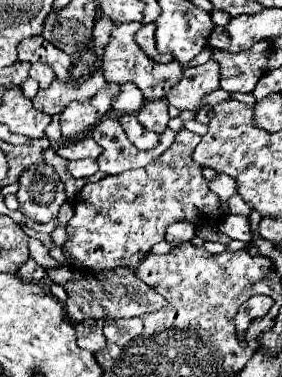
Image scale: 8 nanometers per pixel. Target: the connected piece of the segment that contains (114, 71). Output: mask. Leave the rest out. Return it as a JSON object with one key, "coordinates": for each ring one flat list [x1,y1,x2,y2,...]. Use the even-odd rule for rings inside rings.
{"coordinates":[[128,23,128,25,116,25,110,33,110,41,104,47,104,55,102,55,102,69,104,69,104,77,108,83,128,83,132,81,134,85,138,85,138,89,144,93,144,97,148,101,152,99,162,99,166,97,172,87,180,81,182,77,182,67,176,65,176,61,170,61,166,65,154,63,152,59,148,59,142,49,136,45,134,41,134,33,140,29,140,23]]}

